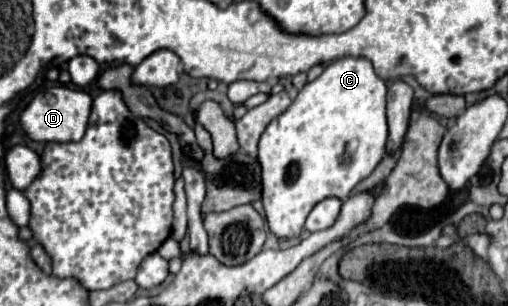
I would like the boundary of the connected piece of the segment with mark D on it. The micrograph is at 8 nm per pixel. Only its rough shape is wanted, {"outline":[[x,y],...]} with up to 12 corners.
{"outline":[[54,85],[20,113],[32,141],[80,141],[92,97]]}

